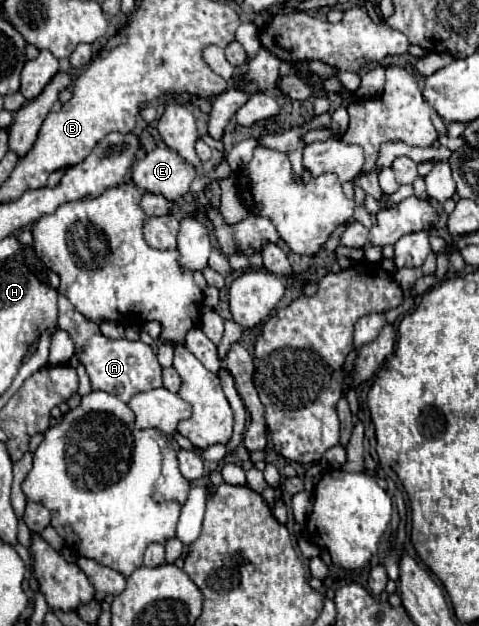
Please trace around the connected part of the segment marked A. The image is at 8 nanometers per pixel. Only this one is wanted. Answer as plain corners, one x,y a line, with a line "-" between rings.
59,296
57,330
67,330
73,336
75,348
79,350
79,360
87,368
93,390
103,390
103,392
115,394
123,402
129,402
131,396
135,396
139,392
161,388
161,366
159,366
157,354
153,352
151,346
143,344
141,340
129,342
125,338
121,338
121,340
105,338
99,332
99,326
95,322
87,320
83,314
79,314
65,296

